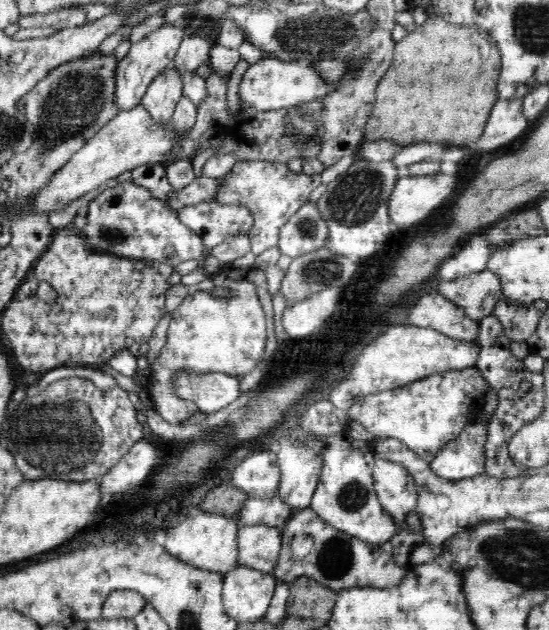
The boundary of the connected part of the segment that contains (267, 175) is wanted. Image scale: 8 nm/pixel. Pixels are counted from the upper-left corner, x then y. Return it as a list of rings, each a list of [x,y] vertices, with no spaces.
[[[244,160],[237,161],[228,175],[218,178],[218,189],[214,200],[219,205],[231,204],[245,207],[253,217],[253,226],[248,230],[247,235],[250,238],[250,251],[253,254],[263,254],[271,246],[278,246],[278,236],[281,228],[296,214],[303,204],[308,202],[309,194],[321,186],[322,178],[320,174],[307,175],[304,173],[295,173],[287,167],[285,163],[262,160]]]

